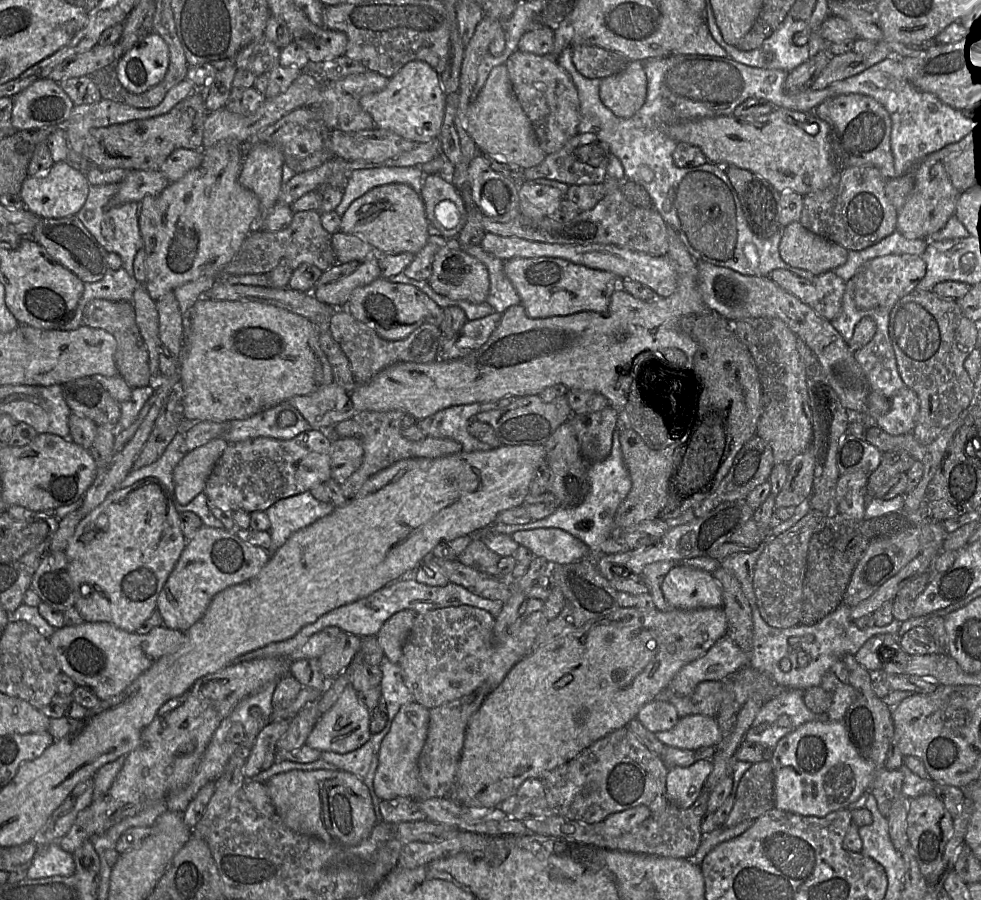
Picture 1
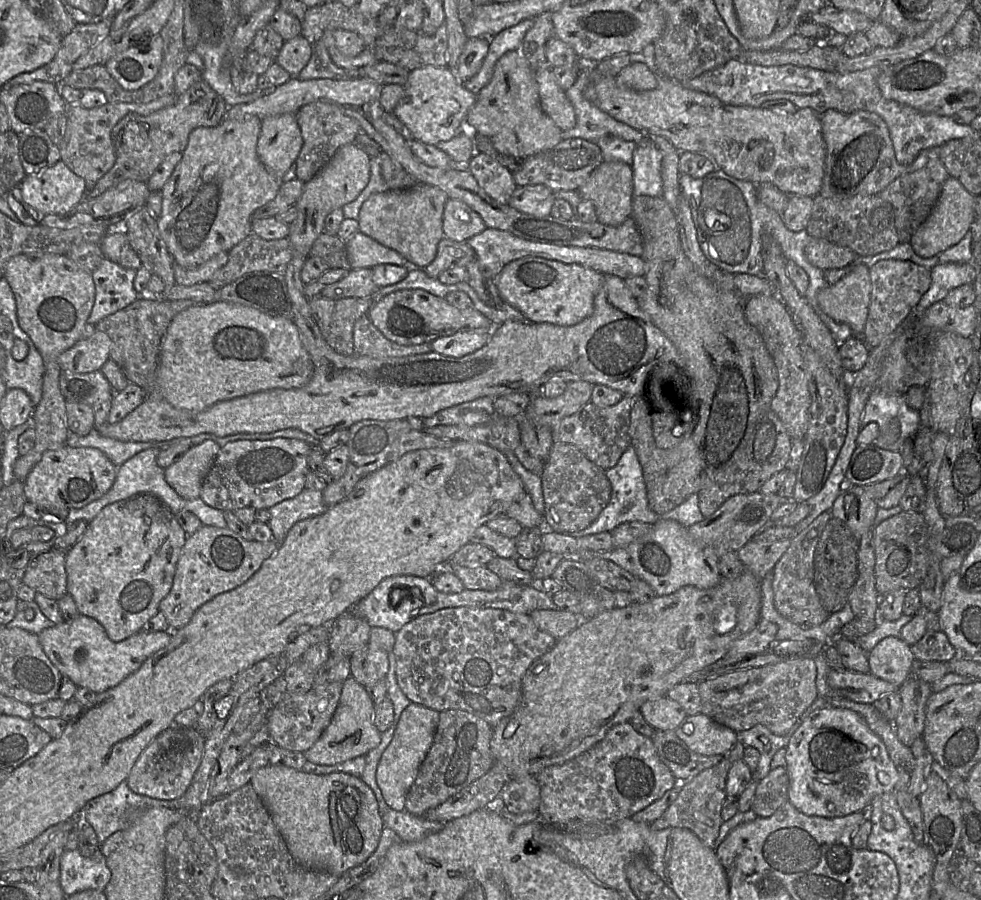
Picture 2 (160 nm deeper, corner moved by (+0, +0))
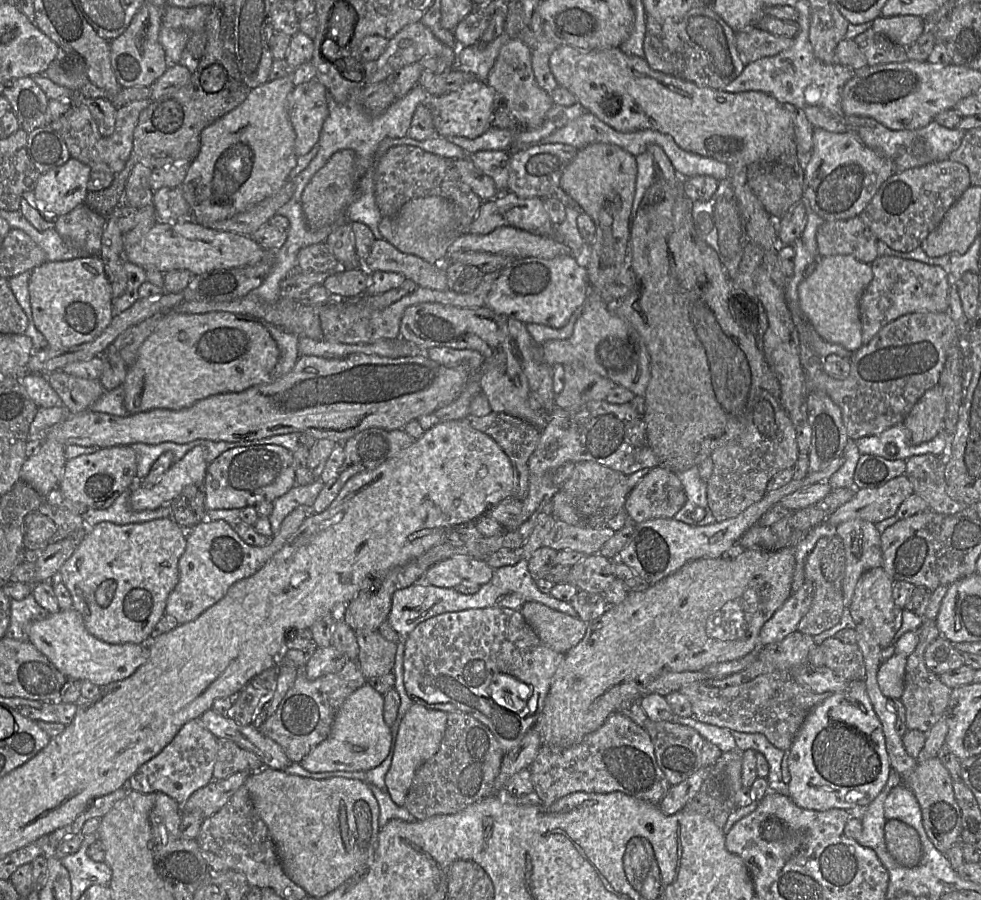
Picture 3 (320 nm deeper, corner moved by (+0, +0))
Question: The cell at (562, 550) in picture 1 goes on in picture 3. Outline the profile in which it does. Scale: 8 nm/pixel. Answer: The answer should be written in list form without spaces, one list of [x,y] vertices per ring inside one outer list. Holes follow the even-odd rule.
[[[840,456],[824,470],[808,473],[800,480],[792,479],[777,490],[766,492],[757,502],[750,505],[734,518],[715,522],[707,526],[694,526],[672,518],[657,518],[635,525],[635,531],[628,544],[619,552],[617,559],[631,568],[650,585],[676,572],[690,561],[701,558],[720,558],[740,537],[780,500],[795,491],[820,482],[828,482],[830,477],[843,465]]]

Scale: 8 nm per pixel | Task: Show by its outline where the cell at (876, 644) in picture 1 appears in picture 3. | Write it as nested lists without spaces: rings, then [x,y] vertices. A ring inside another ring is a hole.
[[[898,653],[881,663],[877,672],[877,682],[883,695],[888,698],[901,698],[904,692],[906,664],[907,657]]]

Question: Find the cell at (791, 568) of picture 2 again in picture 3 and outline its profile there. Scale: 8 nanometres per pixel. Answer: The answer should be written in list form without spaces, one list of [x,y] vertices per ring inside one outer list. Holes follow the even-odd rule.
[[[820,538],[805,562],[806,581],[814,585],[814,598],[809,611],[799,622],[797,631],[816,636],[837,625],[843,613],[842,589],[825,579],[821,571],[821,557],[829,538]]]

